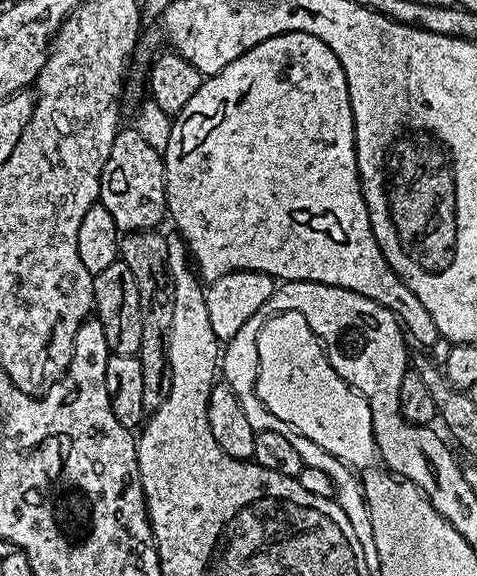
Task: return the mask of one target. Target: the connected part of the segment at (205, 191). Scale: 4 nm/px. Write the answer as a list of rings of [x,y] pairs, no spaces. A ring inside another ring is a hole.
[[[286,31],[283,35],[277,35],[271,39],[265,39],[260,45],[256,45],[252,49],[248,49],[236,61],[232,61],[220,73],[203,78],[200,89],[196,89],[196,93],[192,93],[192,99],[184,105],[184,109],[180,109],[178,115],[173,116],[170,124],[170,132],[168,133],[168,145],[164,152],[164,162],[166,164],[166,209],[169,218],[174,218],[177,234],[181,235],[182,240],[186,242],[186,249],[190,252],[190,258],[193,266],[196,268],[197,274],[203,280],[209,281],[218,279],[228,271],[259,271],[265,275],[273,275],[278,281],[308,281],[309,283],[323,283],[324,285],[336,285],[340,289],[348,289],[352,293],[360,293],[364,297],[368,297],[372,301],[376,301],[380,305],[387,307],[390,312],[398,316],[403,328],[418,343],[426,343],[432,345],[438,338],[437,332],[434,330],[429,316],[422,311],[414,298],[412,289],[408,285],[404,285],[402,278],[392,269],[392,265],[388,265],[388,261],[384,257],[384,253],[380,249],[380,245],[376,241],[376,237],[372,233],[372,225],[368,217],[368,205],[362,196],[362,182],[358,180],[358,162],[356,161],[356,145],[354,144],[354,118],[352,117],[352,105],[348,97],[348,81],[344,77],[344,69],[340,65],[340,61],[336,57],[336,53],[324,41],[320,41],[320,37],[316,37],[307,31]]]

